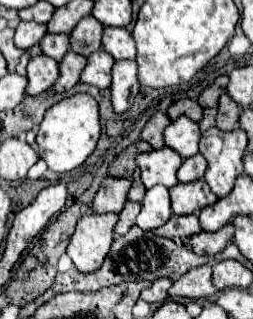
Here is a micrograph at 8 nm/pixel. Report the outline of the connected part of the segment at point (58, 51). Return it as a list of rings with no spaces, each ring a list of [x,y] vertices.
[[[45,34],[45,38],[41,38],[39,42],[41,52],[57,62],[61,62],[61,58],[65,56],[65,52],[69,50],[69,34]]]

